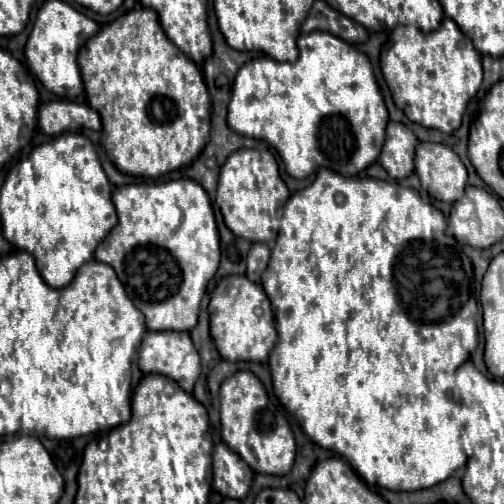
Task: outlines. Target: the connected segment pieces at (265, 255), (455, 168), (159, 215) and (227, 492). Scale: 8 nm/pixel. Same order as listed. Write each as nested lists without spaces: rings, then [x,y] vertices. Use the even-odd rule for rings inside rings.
[[[253,243],[247,257],[247,277],[257,285],[261,283],[261,273],[267,267],[269,259],[271,259],[271,247],[267,243]]]
[[[419,143],[415,153],[415,173],[421,187],[439,201],[457,201],[467,185],[467,169],[459,155],[441,143]]]
[[[179,179],[169,183],[135,183],[115,187],[113,205],[117,209],[119,221],[97,245],[95,259],[115,269],[133,305],[145,315],[147,329],[191,331],[197,323],[199,305],[205,295],[207,283],[215,275],[221,259],[219,233],[209,195],[201,187],[201,183],[193,179]]]
[[[223,441],[213,449],[213,487],[229,499],[245,499],[253,483],[251,467]]]

